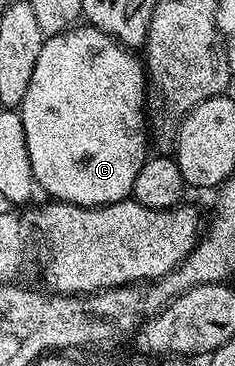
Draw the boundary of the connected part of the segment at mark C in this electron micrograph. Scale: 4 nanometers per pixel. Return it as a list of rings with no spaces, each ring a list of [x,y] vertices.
[[[78,24],[71,30],[45,39],[43,52],[39,52],[39,64],[35,64],[35,72],[31,72],[31,85],[27,88],[27,96],[23,96],[19,113],[23,120],[23,132],[27,132],[27,156],[31,156],[34,183],[40,189],[42,186],[50,199],[70,202],[73,206],[106,206],[124,202],[132,195],[135,176],[139,176],[139,168],[143,168],[147,157],[146,67],[142,59],[133,54],[136,53],[115,41],[110,34],[88,24]]]

